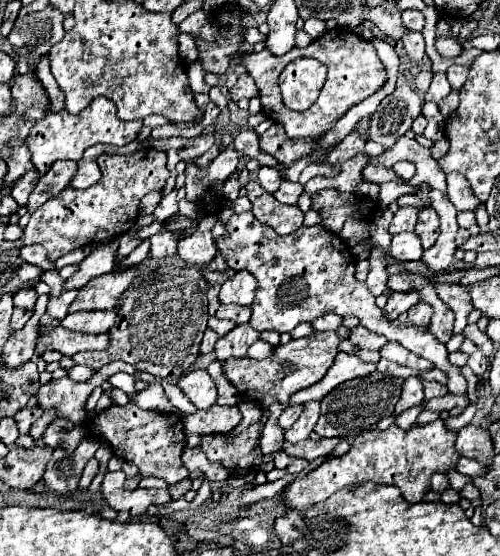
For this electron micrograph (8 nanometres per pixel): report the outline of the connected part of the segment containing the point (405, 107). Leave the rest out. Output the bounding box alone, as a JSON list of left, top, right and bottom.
[367,85,423,149]

